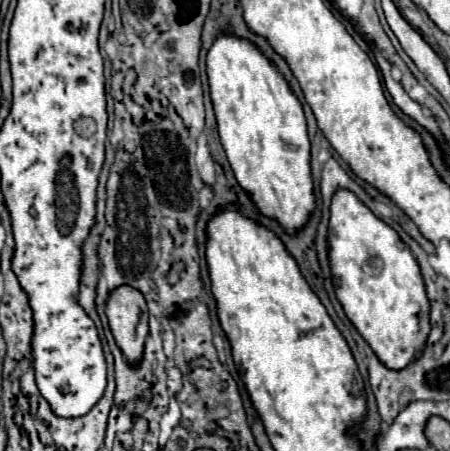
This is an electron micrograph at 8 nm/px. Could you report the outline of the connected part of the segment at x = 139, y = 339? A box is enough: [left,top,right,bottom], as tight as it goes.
[105,285,149,363]

